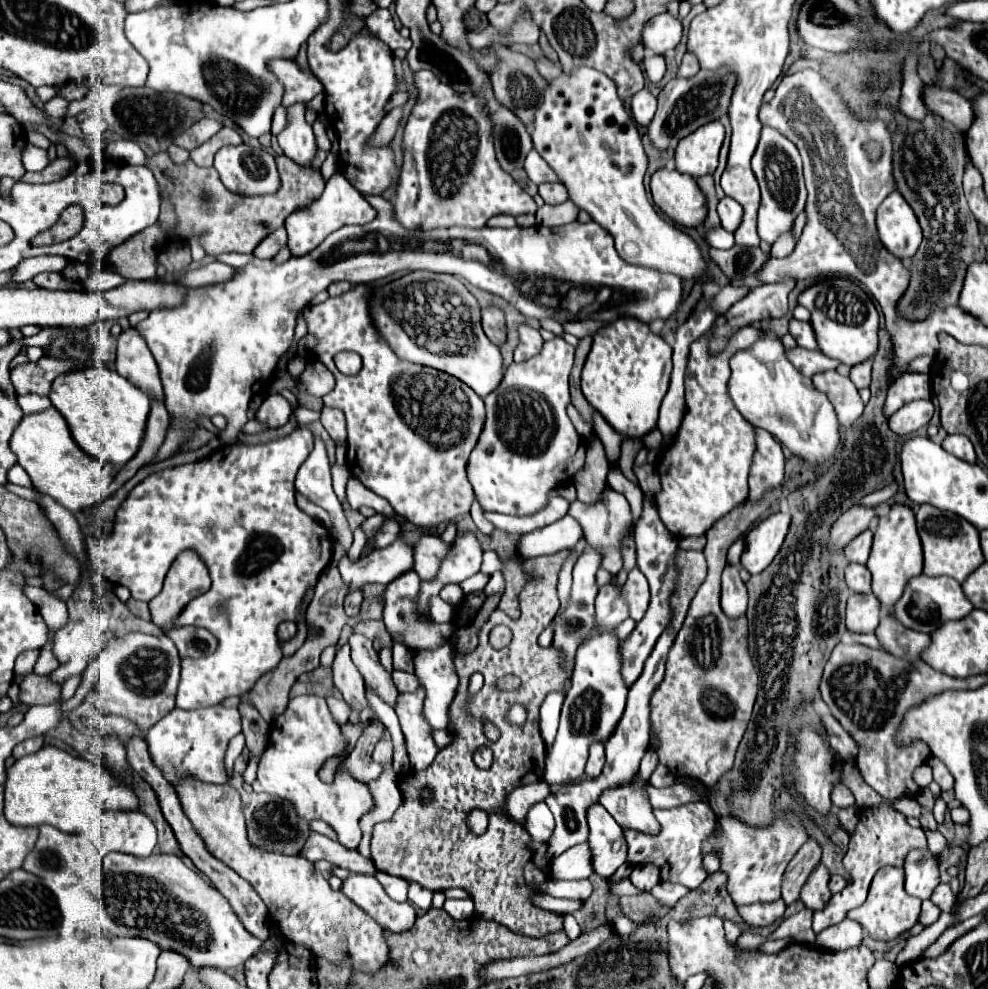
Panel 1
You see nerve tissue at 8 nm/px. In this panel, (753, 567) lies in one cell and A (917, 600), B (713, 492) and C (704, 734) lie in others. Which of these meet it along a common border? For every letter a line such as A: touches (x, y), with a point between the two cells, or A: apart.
A: apart
B: apart
C: touches (758, 521)

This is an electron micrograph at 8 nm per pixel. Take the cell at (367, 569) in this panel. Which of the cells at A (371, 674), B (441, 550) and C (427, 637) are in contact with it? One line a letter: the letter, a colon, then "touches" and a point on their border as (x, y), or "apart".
A: apart
B: touches (412, 556)
C: touches (398, 576)

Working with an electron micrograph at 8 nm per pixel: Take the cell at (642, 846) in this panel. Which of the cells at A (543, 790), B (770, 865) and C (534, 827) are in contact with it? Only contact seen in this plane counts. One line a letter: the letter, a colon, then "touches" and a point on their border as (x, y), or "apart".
A: apart
B: touches (703, 843)
C: apart

